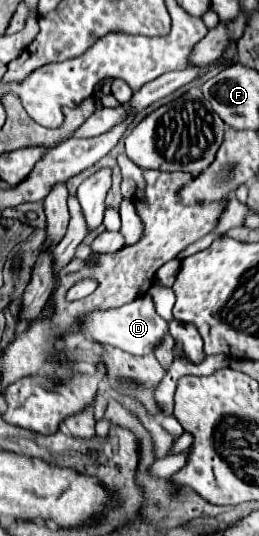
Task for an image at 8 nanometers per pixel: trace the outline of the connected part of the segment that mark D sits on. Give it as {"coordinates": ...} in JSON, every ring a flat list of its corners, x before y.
{"coordinates":[[145,294,145,296,141,296,141,298,137,298,137,300,129,302,129,304,125,304,125,306,87,314,81,320,81,324,79,324,79,332,91,334,103,346,109,344,109,346,121,348,121,350,125,350,129,354,143,356,143,354,153,352,163,342,163,338,169,336,169,324,157,314,153,298]]}

